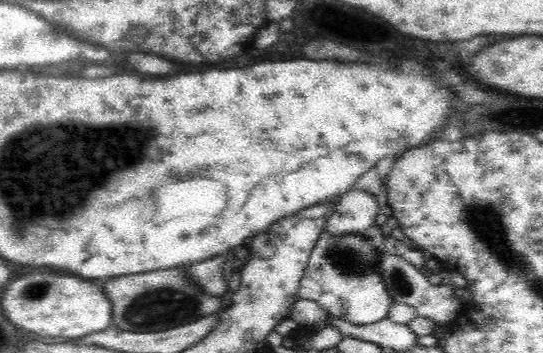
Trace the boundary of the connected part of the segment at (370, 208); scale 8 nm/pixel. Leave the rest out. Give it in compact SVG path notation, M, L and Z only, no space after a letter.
M353 187L340 195L335 211L325 222L326 233L332 237L364 233L375 224L379 209L377 196Z

